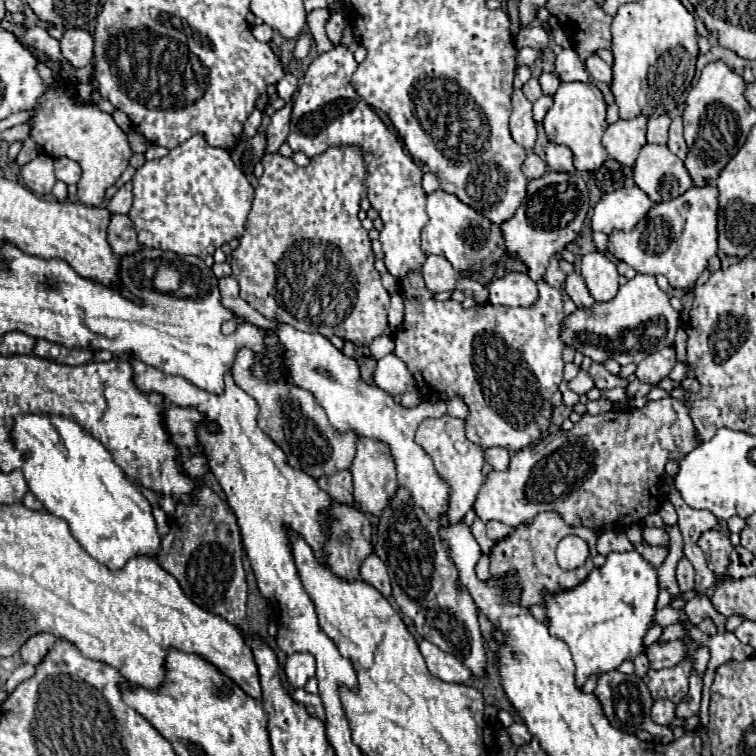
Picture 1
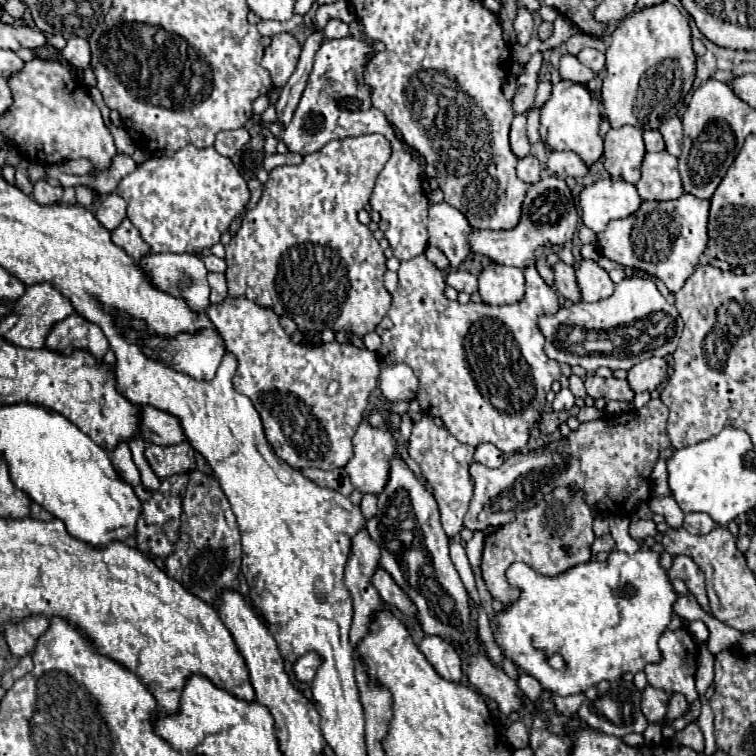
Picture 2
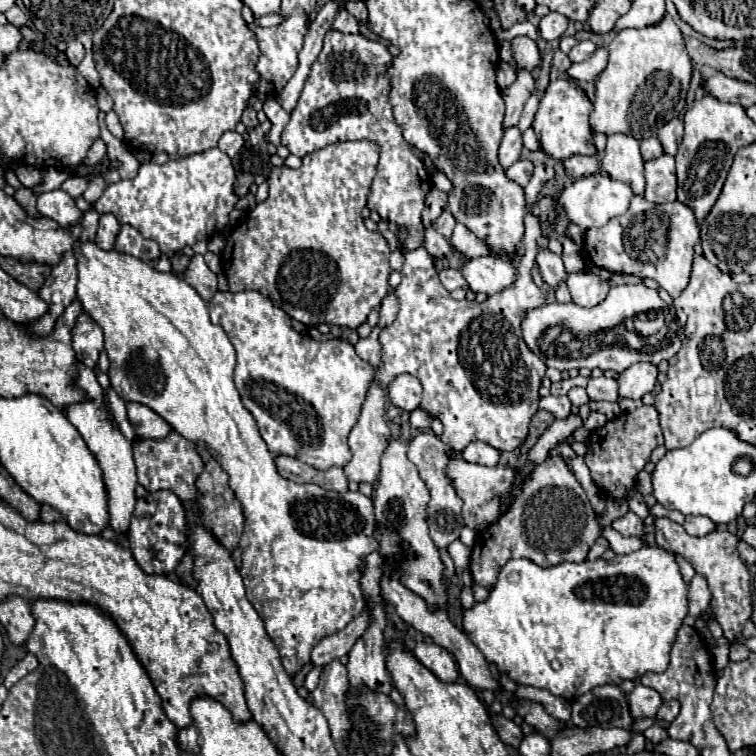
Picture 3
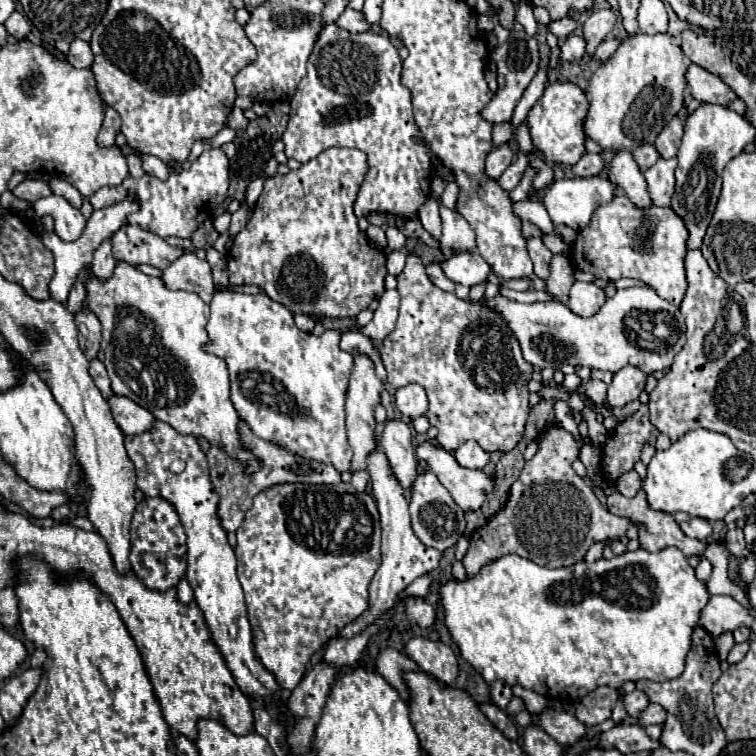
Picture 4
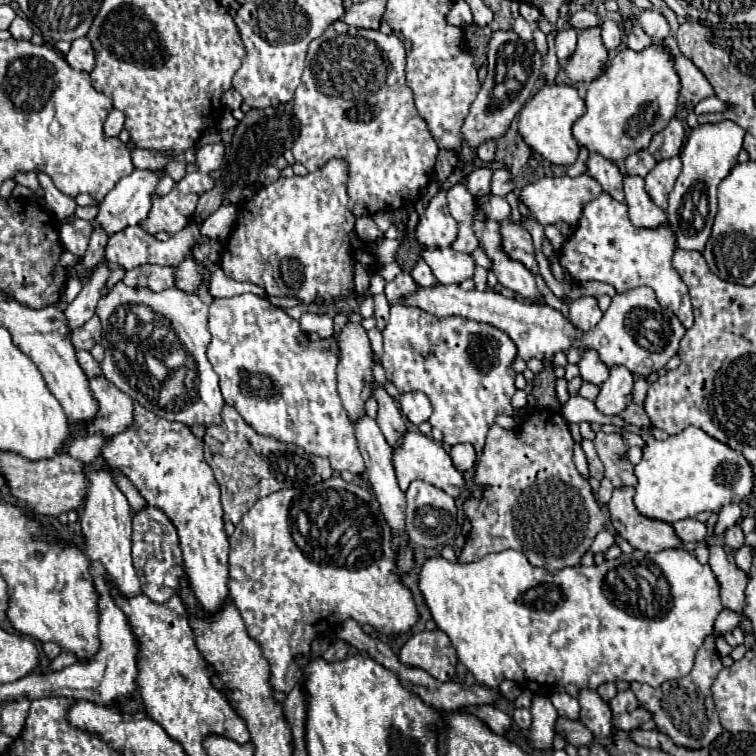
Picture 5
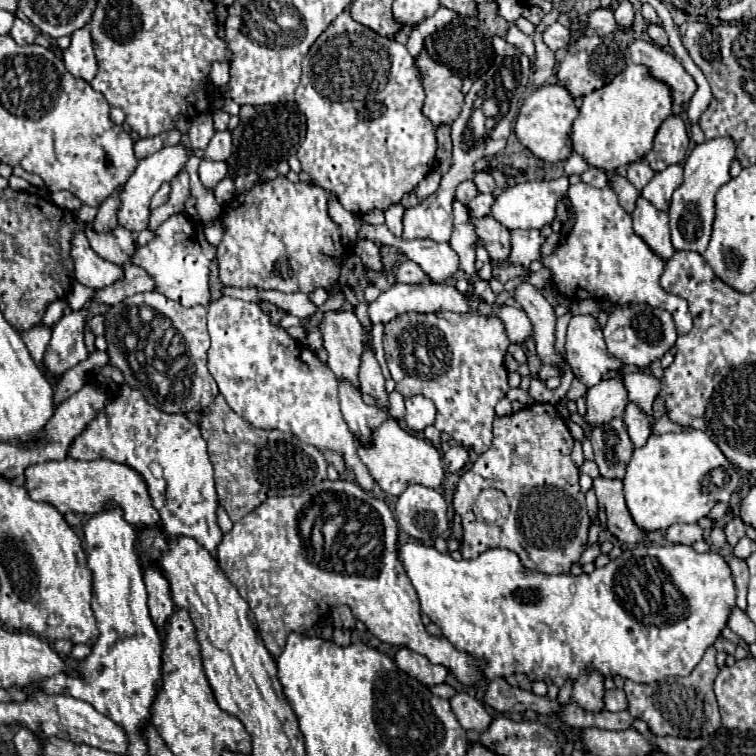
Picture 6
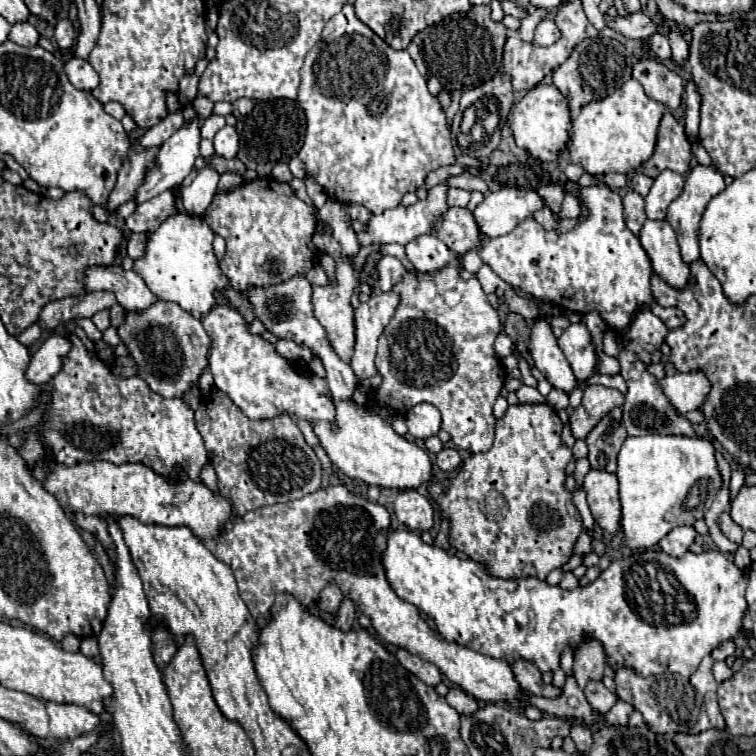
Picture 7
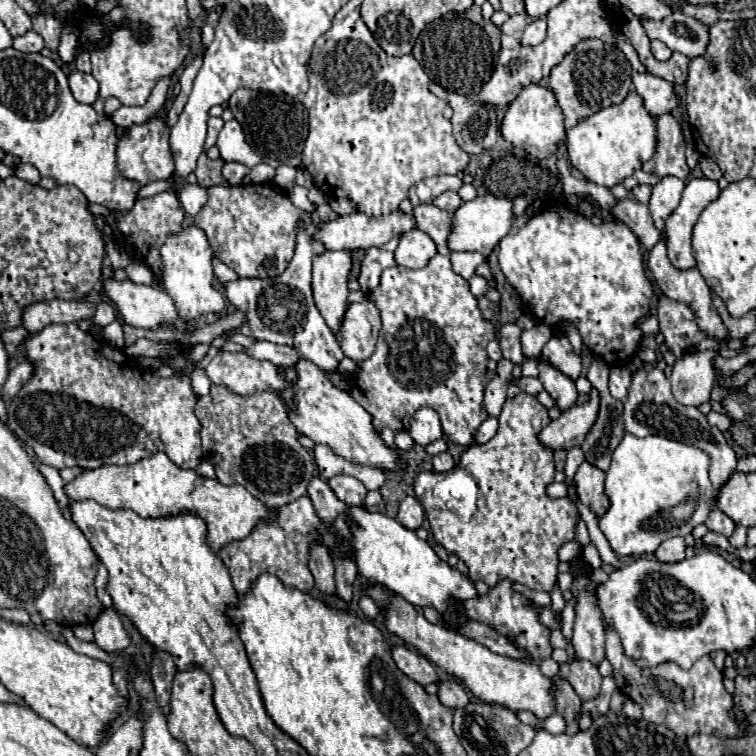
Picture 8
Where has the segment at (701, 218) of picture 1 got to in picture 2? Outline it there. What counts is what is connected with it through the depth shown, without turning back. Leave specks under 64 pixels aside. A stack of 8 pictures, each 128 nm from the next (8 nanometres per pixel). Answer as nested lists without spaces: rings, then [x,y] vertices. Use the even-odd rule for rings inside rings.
[[[682,194],[670,202],[644,202],[634,216],[612,220],[606,230],[598,232],[600,254],[612,262],[638,268],[660,278],[666,288],[676,294],[694,272],[698,256],[706,250],[708,208],[708,200],[698,200],[690,194]]]

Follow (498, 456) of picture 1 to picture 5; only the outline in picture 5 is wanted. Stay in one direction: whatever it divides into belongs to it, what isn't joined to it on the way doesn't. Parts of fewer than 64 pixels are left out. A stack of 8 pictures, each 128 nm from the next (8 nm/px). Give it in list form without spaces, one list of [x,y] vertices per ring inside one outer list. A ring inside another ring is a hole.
[[[456,444],[450,448],[450,458],[452,458],[454,468],[458,468],[460,472],[466,472],[474,466],[476,452],[474,452],[472,444]]]

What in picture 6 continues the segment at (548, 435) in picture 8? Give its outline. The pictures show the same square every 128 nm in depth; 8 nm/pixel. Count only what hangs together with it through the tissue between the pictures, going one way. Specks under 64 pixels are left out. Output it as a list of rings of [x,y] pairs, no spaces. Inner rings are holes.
[[[602,380],[600,384],[588,388],[586,392],[586,432],[598,424],[606,424],[616,416],[624,416],[624,406],[628,404],[626,390],[620,380]]]

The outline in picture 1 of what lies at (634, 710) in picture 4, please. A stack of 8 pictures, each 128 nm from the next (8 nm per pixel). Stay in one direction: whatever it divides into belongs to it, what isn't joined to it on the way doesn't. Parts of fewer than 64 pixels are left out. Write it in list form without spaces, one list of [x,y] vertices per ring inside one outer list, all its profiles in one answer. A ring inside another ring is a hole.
[[[656,700],[654,706],[652,706],[652,710],[650,710],[650,718],[656,724],[668,726],[674,720],[674,708],[676,708],[676,704],[670,702],[670,700]]]

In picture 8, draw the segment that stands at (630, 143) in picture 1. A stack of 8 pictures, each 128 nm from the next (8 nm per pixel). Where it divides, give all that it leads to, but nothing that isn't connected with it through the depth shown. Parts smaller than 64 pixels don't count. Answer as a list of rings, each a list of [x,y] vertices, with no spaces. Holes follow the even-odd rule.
[[[660,240],[650,252],[648,252],[648,266],[652,270],[652,276],[656,280],[656,284],[660,286],[660,290],[664,292],[666,298],[670,300],[682,300],[682,304],[690,304],[690,308],[694,308],[694,316],[698,316],[698,328],[702,328],[702,332],[706,332],[708,338],[714,338],[718,342],[728,342],[730,336],[726,336],[726,326],[722,324],[722,318],[718,316],[718,312],[714,312],[714,304],[710,304],[710,288],[706,286],[702,274],[698,272],[698,268],[690,268],[690,270],[676,270],[668,256],[666,256],[666,242]]]

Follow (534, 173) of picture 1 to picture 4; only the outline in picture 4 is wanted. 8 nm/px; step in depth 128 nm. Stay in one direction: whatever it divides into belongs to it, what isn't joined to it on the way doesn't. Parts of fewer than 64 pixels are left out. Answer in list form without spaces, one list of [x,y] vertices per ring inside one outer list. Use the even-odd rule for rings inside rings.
[[[520,152],[520,156],[518,156],[518,158],[504,170],[504,174],[500,176],[500,180],[498,180],[500,188],[506,190],[506,192],[510,192],[510,190],[520,182],[520,176],[524,174],[526,166],[528,166],[528,158]]]

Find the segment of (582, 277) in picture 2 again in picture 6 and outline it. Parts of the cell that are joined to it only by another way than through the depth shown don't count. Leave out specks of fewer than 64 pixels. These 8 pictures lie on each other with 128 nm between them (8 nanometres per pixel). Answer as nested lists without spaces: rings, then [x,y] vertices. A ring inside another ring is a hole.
[[[574,316],[570,320],[566,360],[572,366],[574,376],[586,386],[598,384],[608,370],[620,370],[626,366],[622,360],[614,360],[614,356],[606,352],[606,342],[594,316]]]

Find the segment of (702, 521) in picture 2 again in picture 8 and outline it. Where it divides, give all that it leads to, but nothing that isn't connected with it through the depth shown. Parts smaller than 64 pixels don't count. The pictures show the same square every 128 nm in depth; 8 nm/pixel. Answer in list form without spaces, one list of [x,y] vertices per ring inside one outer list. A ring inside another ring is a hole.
[[[676,536],[676,538],[670,538],[670,540],[664,540],[658,550],[654,552],[656,560],[660,562],[678,562],[678,560],[684,560],[684,550],[686,550],[686,542],[684,538]]]

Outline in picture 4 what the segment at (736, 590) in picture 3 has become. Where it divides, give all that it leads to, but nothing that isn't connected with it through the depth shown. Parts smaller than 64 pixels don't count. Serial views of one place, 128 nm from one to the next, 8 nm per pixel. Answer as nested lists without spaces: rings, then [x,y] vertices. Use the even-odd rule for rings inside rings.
[[[640,490],[634,498],[624,498],[620,492],[616,492],[616,494],[608,496],[606,506],[608,506],[608,510],[610,510],[612,514],[622,516],[622,518],[628,518],[628,520],[632,520],[634,524],[638,524],[638,528],[640,528],[640,530],[638,530],[638,532],[640,532],[640,546],[642,546],[644,550],[648,550],[648,552],[658,552],[658,550],[662,550],[662,548],[676,546],[676,548],[680,548],[686,556],[692,556],[692,554],[700,554],[700,552],[704,550],[704,542],[688,538],[688,536],[680,530],[680,526],[676,524],[676,520],[674,520],[670,514],[652,510],[652,508],[648,506],[646,496],[644,496],[642,490]],[[726,632],[726,634],[718,636],[718,638],[714,638],[714,642],[716,642],[716,650],[718,650],[718,658],[720,658],[720,664],[722,664],[722,668],[726,668],[726,666],[728,666],[728,662],[726,662],[726,656],[728,656],[730,648],[734,646],[732,634],[730,634],[730,632]]]

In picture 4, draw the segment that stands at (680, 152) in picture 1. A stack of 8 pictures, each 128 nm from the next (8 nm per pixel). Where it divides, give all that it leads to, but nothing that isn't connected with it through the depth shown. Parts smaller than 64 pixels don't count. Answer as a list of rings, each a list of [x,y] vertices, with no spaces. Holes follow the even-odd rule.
[[[680,118],[670,120],[670,124],[658,134],[658,138],[654,142],[654,146],[656,146],[656,150],[660,152],[662,158],[674,158],[678,154],[678,146],[680,146],[682,134],[684,134],[682,120]]]

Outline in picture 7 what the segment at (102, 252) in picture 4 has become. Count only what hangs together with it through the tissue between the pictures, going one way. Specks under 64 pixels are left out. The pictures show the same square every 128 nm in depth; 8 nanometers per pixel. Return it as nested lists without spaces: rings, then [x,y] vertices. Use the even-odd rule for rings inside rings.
[[[62,332],[52,334],[36,354],[32,354],[32,360],[26,368],[26,380],[30,380],[32,384],[46,384],[52,376],[58,374],[60,364],[62,364],[62,356],[66,356],[66,352],[70,350],[70,342]]]

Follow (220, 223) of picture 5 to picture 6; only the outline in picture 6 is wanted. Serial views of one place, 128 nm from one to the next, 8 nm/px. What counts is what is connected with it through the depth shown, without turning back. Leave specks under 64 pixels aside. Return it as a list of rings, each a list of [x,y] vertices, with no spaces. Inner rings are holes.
[[[214,220],[214,222],[204,224],[204,234],[206,234],[206,240],[208,240],[208,242],[212,242],[214,246],[218,246],[220,240],[222,240],[222,226],[220,226],[220,220]]]

